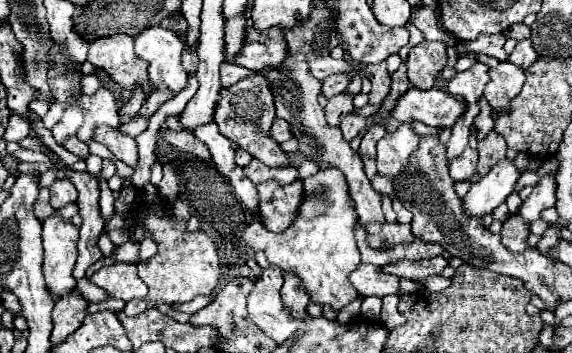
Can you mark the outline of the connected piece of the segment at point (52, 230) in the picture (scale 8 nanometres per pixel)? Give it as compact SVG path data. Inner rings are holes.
M57 213L43 221L43 273L47 291L53 297L67 295L75 285L73 269L77 261L79 231L71 221L61 219Z

